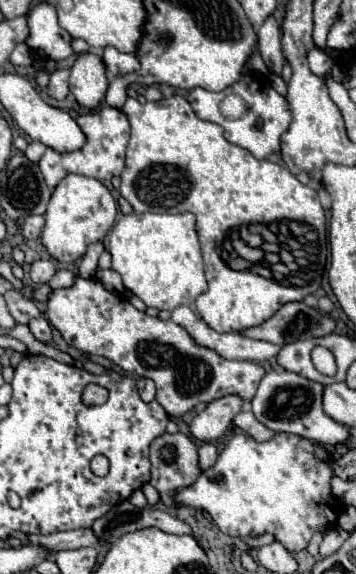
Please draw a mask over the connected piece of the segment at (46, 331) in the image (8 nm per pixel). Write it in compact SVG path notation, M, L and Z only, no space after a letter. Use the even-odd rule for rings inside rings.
M35 318L35 320L31 320L31 324L29 324L29 330L33 332L33 336L37 338L37 340L41 340L41 342L51 342L51 326L49 326L49 322L45 320L45 318Z

